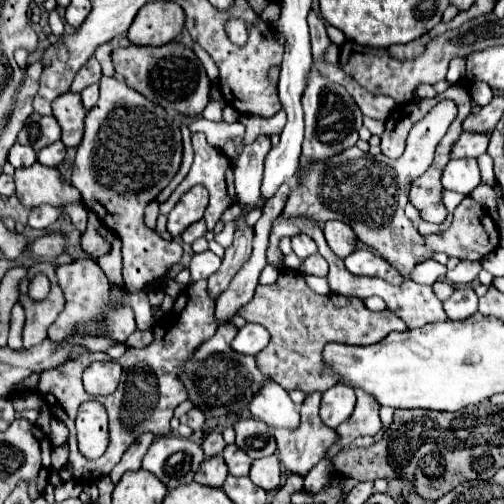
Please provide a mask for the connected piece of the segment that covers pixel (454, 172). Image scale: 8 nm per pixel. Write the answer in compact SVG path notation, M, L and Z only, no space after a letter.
M450 159L442 175L442 185L444 189L470 195L480 185L478 161L476 159Z

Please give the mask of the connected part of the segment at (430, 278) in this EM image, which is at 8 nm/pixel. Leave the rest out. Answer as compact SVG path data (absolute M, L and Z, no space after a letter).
M428 259L428 261L420 263L420 265L416 265L416 267L412 269L412 273L410 273L408 279L416 281L416 283L432 285L432 283L434 283L438 277L442 277L444 273L446 273L446 267L444 267L444 265L440 265L440 263L436 263L436 261Z

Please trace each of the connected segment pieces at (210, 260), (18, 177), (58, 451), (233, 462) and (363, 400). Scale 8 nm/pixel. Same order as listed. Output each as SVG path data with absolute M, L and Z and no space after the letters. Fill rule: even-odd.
M204 251L192 257L190 261L190 281L196 283L200 279L208 279L216 269L220 267L220 257L216 257L212 251Z
M40 163L20 167L14 173L14 183L20 203L28 209L38 207L42 203L58 207L80 201L80 193L68 181L62 179L56 167L46 167Z
M62 445L62 447L56 447L52 451L52 467L54 469L60 469L68 463L68 445Z
M226 445L222 457L224 457L226 465L228 465L228 473L230 475L236 475L236 477L248 475L250 465L252 465L252 459L242 449L238 449L236 445Z
M356 389L356 397L358 401L352 415L346 423L336 427L338 443L332 447L334 451L348 447L360 435L376 435L382 429L382 423L378 417L380 403L370 393L364 393L362 389Z

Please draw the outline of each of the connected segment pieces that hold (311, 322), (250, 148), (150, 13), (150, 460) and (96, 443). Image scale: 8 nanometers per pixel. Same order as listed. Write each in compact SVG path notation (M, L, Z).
M284 269L274 285L260 285L254 299L238 311L248 323L258 323L268 329L270 345L258 355L256 363L260 371L280 383L286 391L300 389L304 393L324 392L339 382L340 377L324 365L322 351L328 343L344 345L372 345L382 341L390 331L406 331L408 327L392 311L370 311L362 299L344 295L318 295L314 293L300 273Z
M260 135L252 145L246 145L234 163L238 203L256 205L260 201L260 181L264 173L264 157L270 151L270 137Z
M150 1L134 17L128 39L134 45L166 45L184 29L184 11L172 1Z
M176 435L156 437L144 455L142 469L154 473L168 489L186 485L194 479L196 469L204 461L200 445Z
M86 401L76 415L76 431L80 453L88 459L98 459L108 447L108 417L98 401Z

